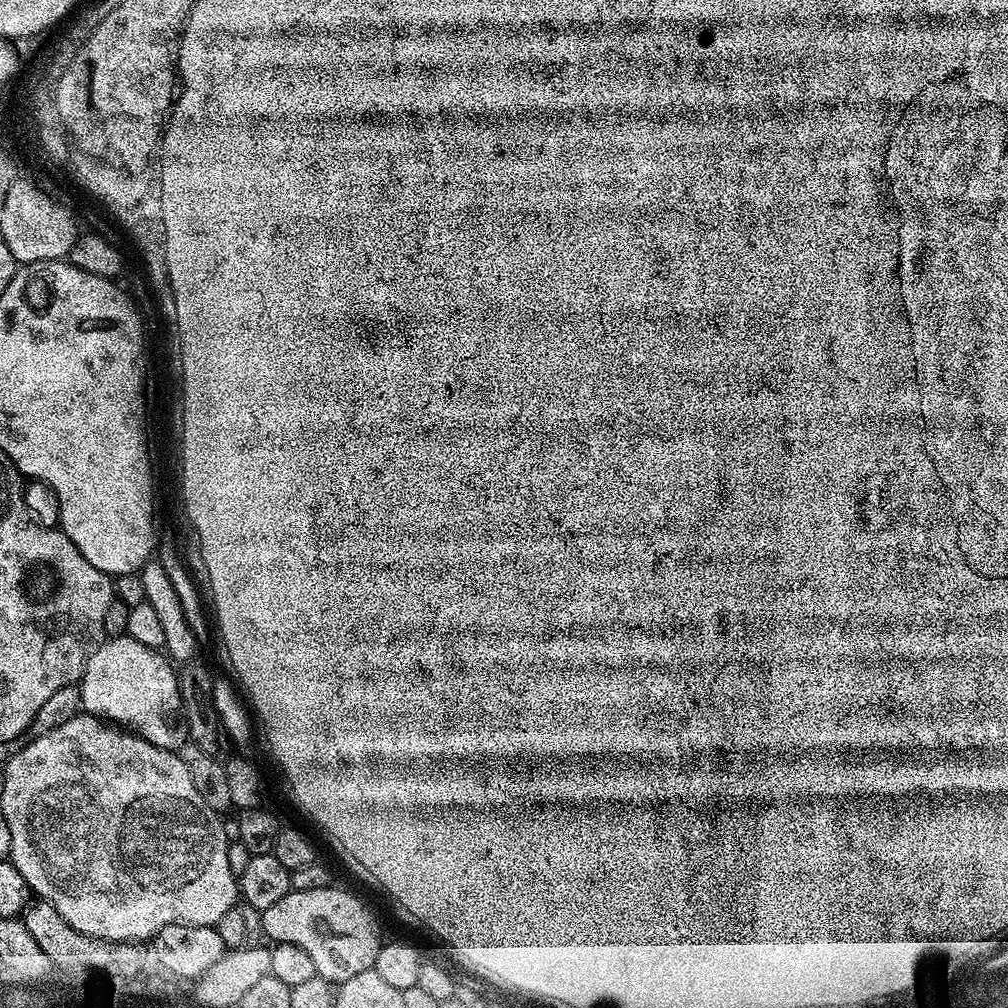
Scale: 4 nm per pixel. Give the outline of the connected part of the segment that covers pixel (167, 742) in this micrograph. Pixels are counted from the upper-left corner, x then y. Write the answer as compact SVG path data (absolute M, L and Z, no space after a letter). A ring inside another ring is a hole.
M121 634L102 644L95 649L94 654L89 655L84 665L84 674L78 681L80 700L84 703L83 711L113 725L125 724L126 727L133 728L136 731L133 733L143 737L153 748L173 750L172 748L178 747L186 740L186 732L182 727L180 686L176 682L173 665L159 651L145 648L142 642L135 641L127 634Z

